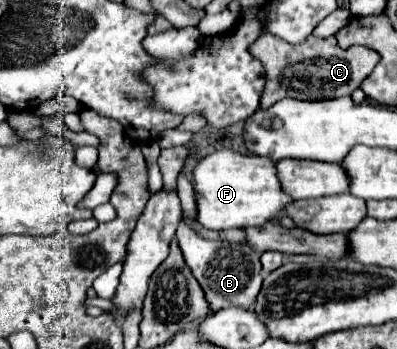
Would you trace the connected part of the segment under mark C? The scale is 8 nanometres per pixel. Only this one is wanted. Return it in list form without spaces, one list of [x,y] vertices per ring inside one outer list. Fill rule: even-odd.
[[[263,34],[255,44],[251,44],[251,54],[259,58],[267,72],[267,84],[261,96],[261,108],[273,106],[283,98],[299,98],[299,100],[325,100],[353,94],[355,88],[373,72],[379,62],[379,54],[363,46],[351,46],[349,50],[341,50],[337,46],[335,36],[331,38],[315,38],[309,36],[303,44],[287,44],[285,40]]]

